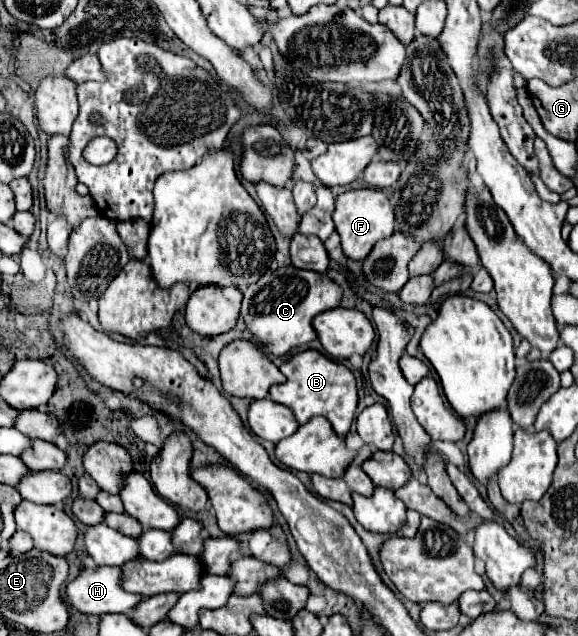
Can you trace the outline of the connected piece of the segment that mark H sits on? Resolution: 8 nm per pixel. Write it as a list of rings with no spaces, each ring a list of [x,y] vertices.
[[[120,567],[82,569],[80,575],[66,587],[66,601],[86,615],[126,615],[140,599],[140,595],[126,593],[122,589]]]

